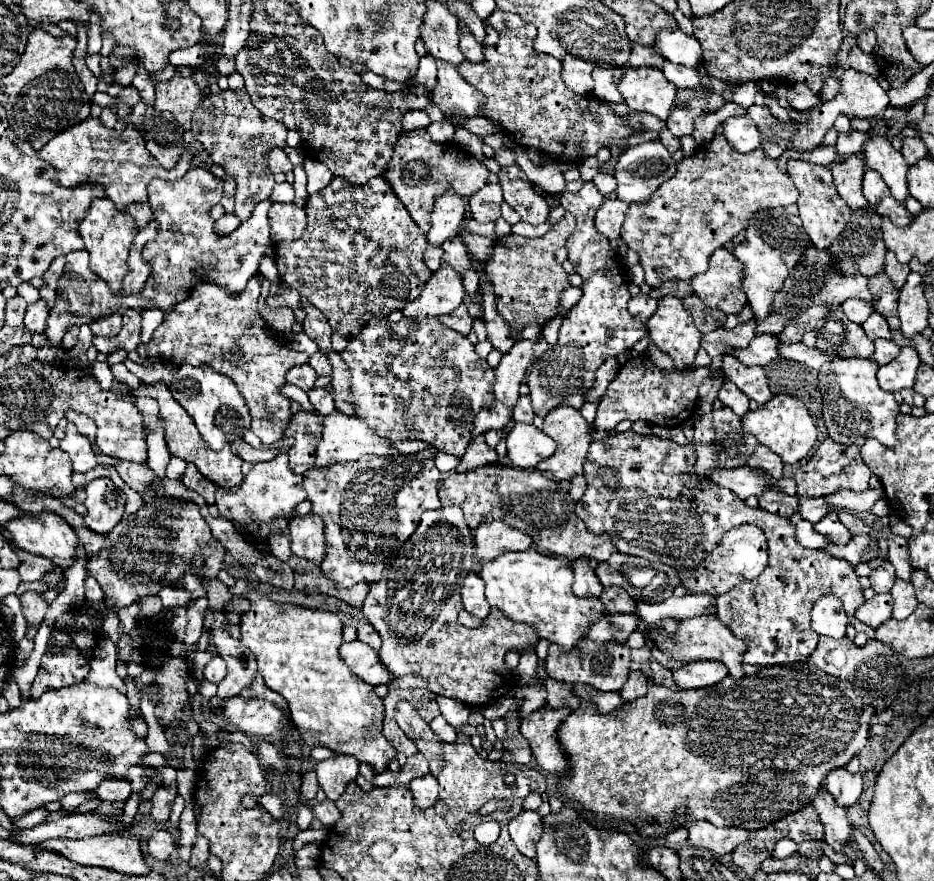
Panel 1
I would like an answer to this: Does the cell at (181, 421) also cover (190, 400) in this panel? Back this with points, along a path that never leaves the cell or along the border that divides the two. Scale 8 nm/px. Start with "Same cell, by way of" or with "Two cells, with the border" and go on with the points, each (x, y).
Two cells, with the border (168, 385), (170, 395), (173, 395), (173, 398), (189, 413), (193, 422), (197, 425), (201, 436), (203, 436), (211, 448)

